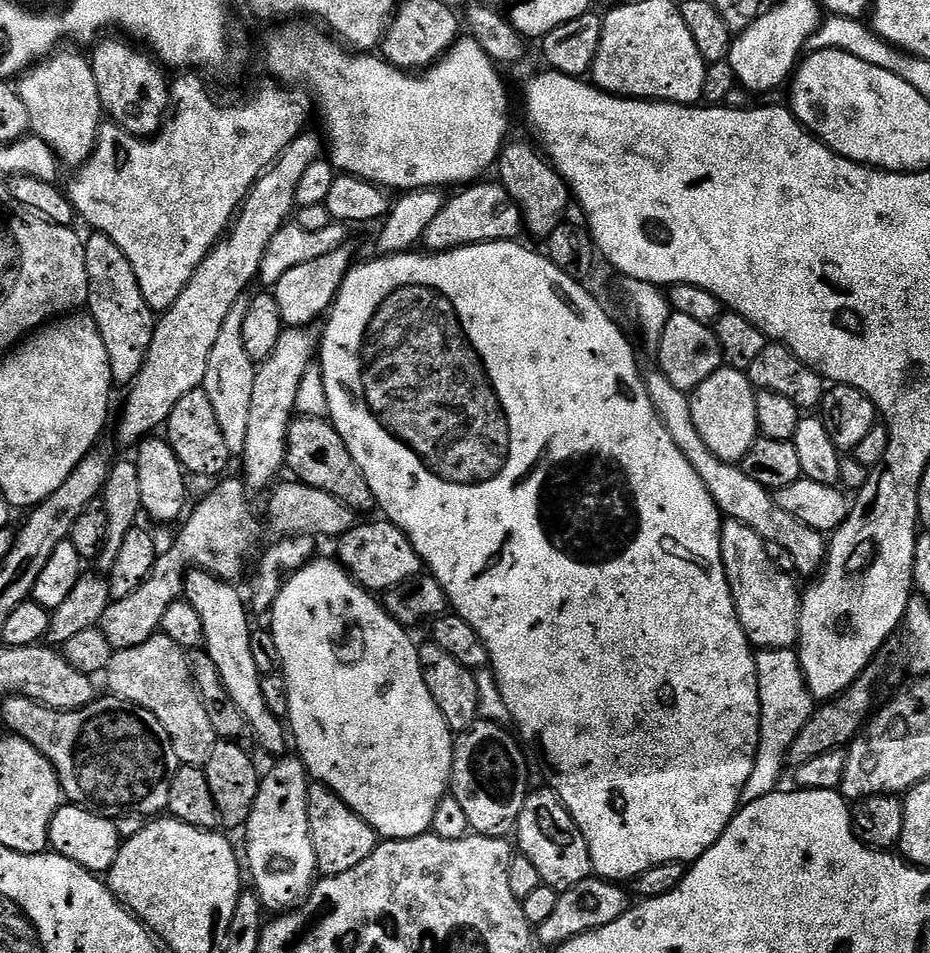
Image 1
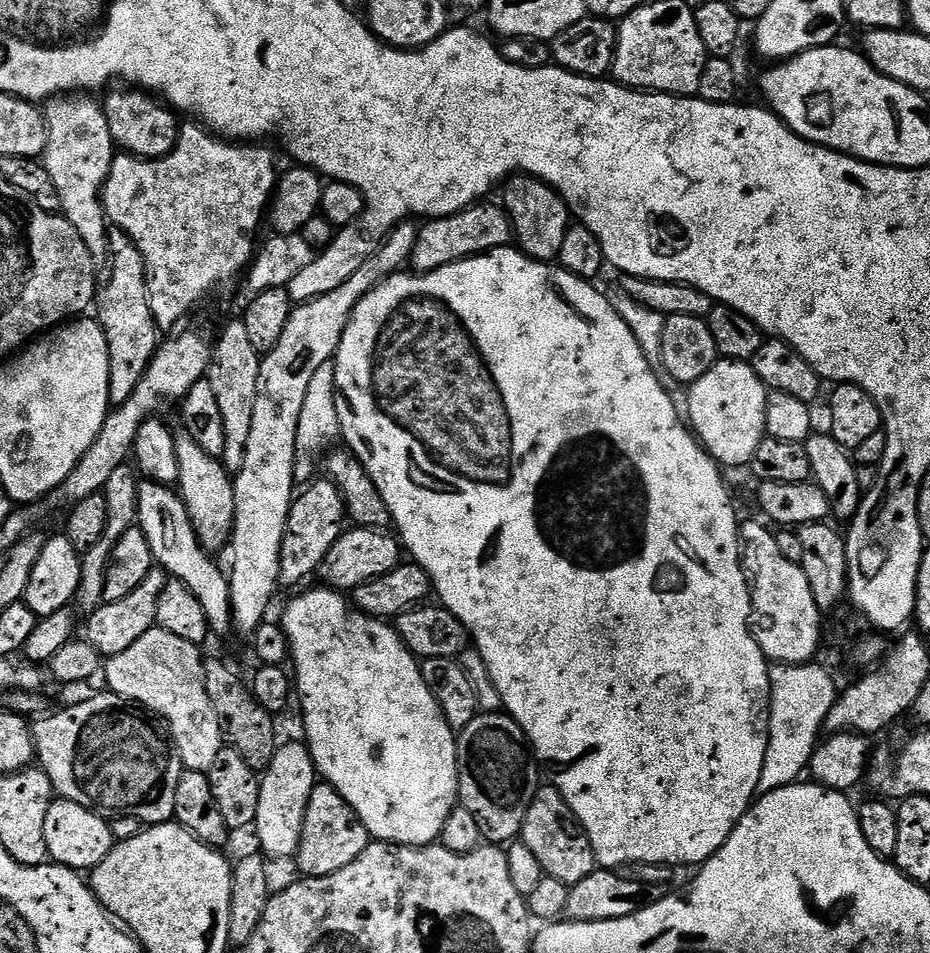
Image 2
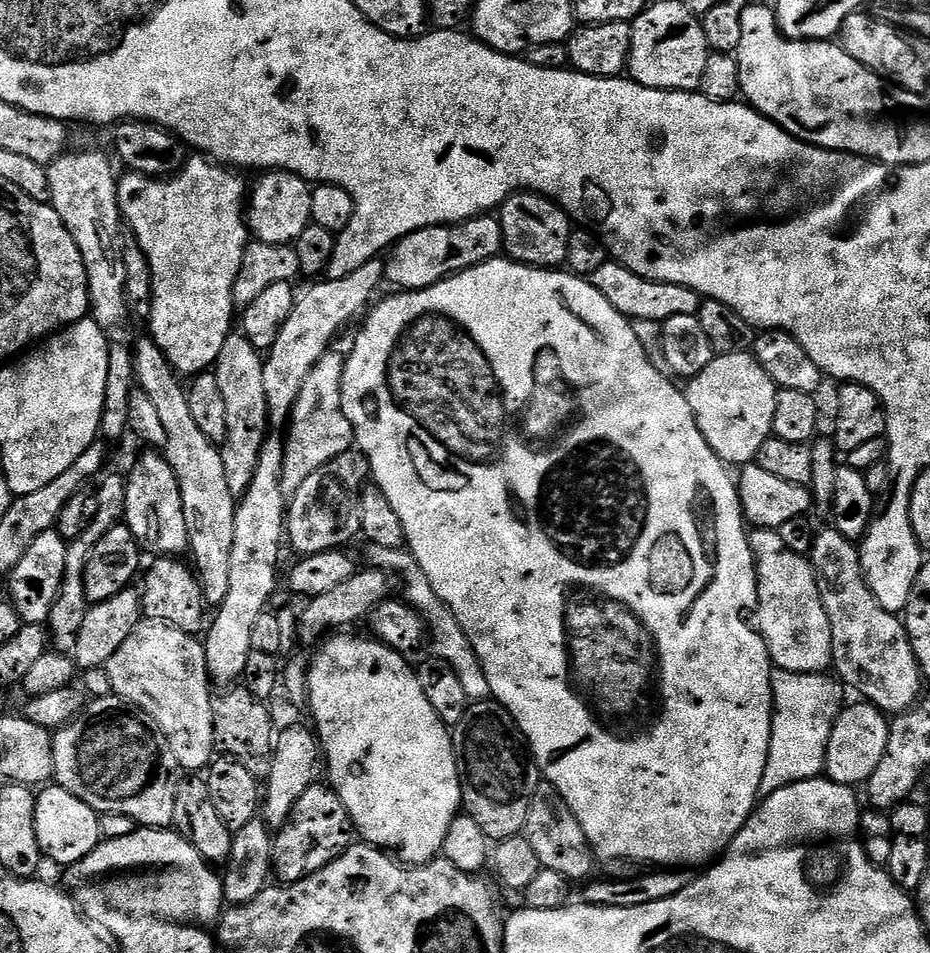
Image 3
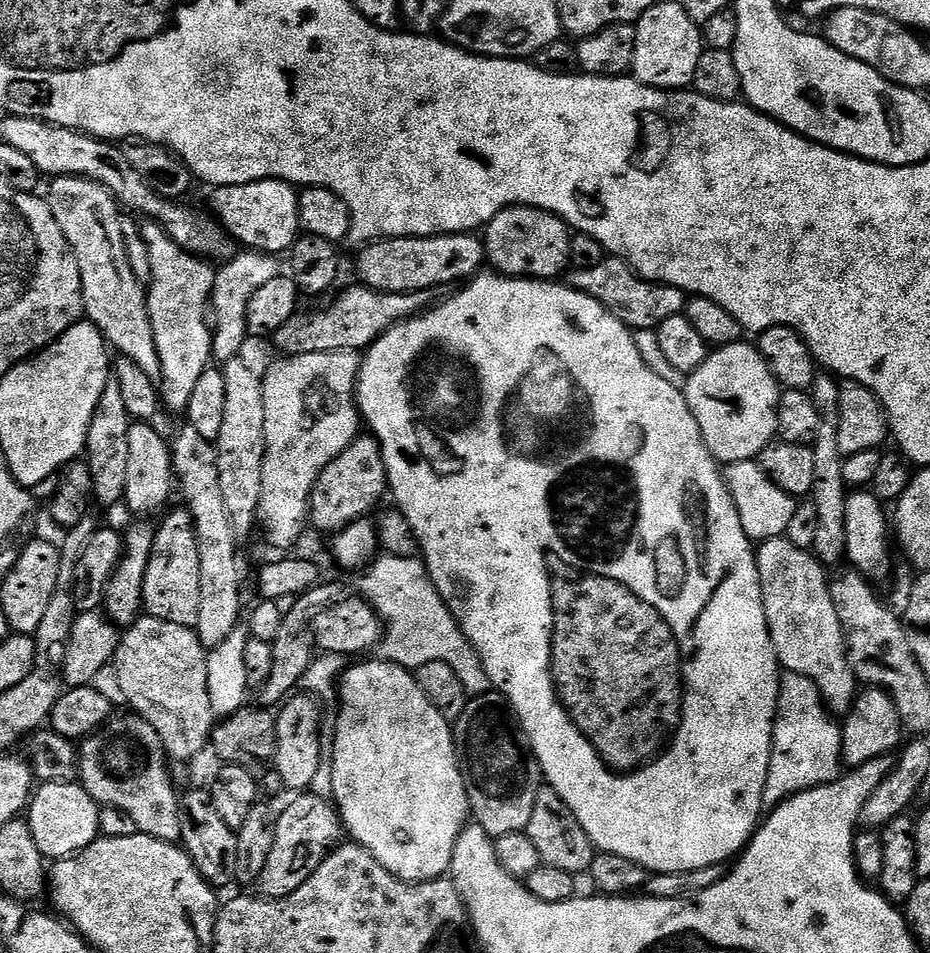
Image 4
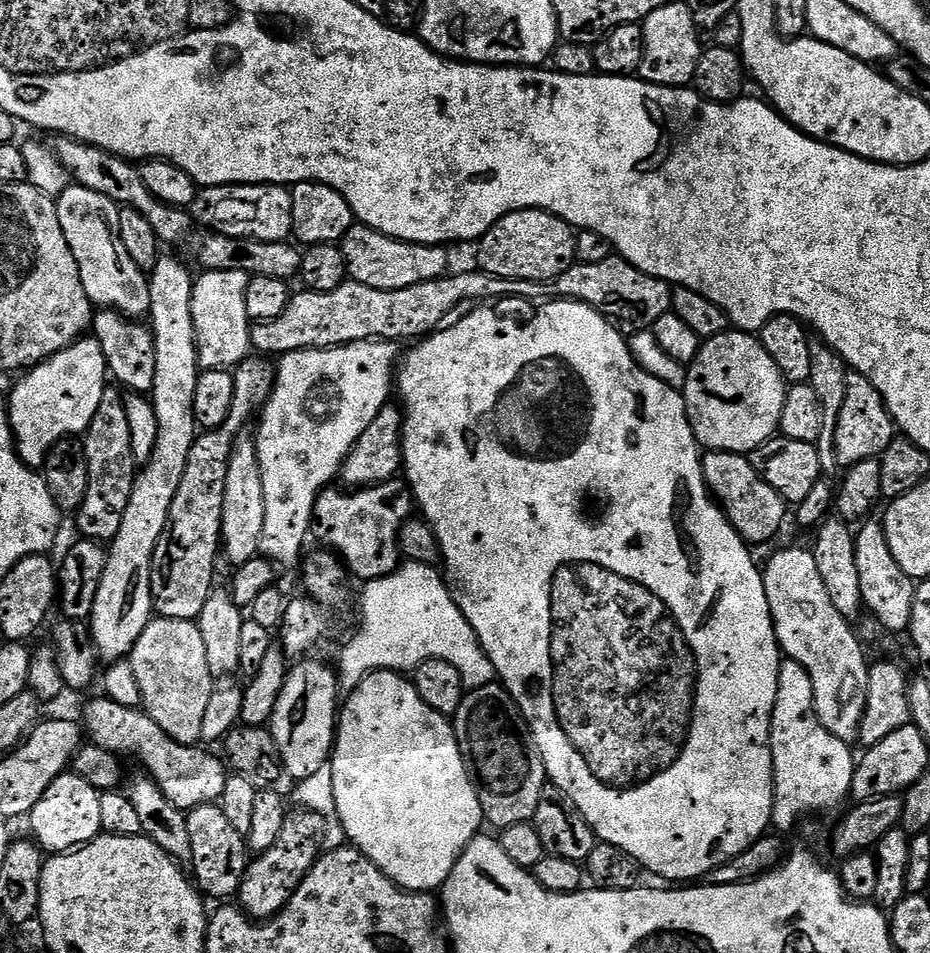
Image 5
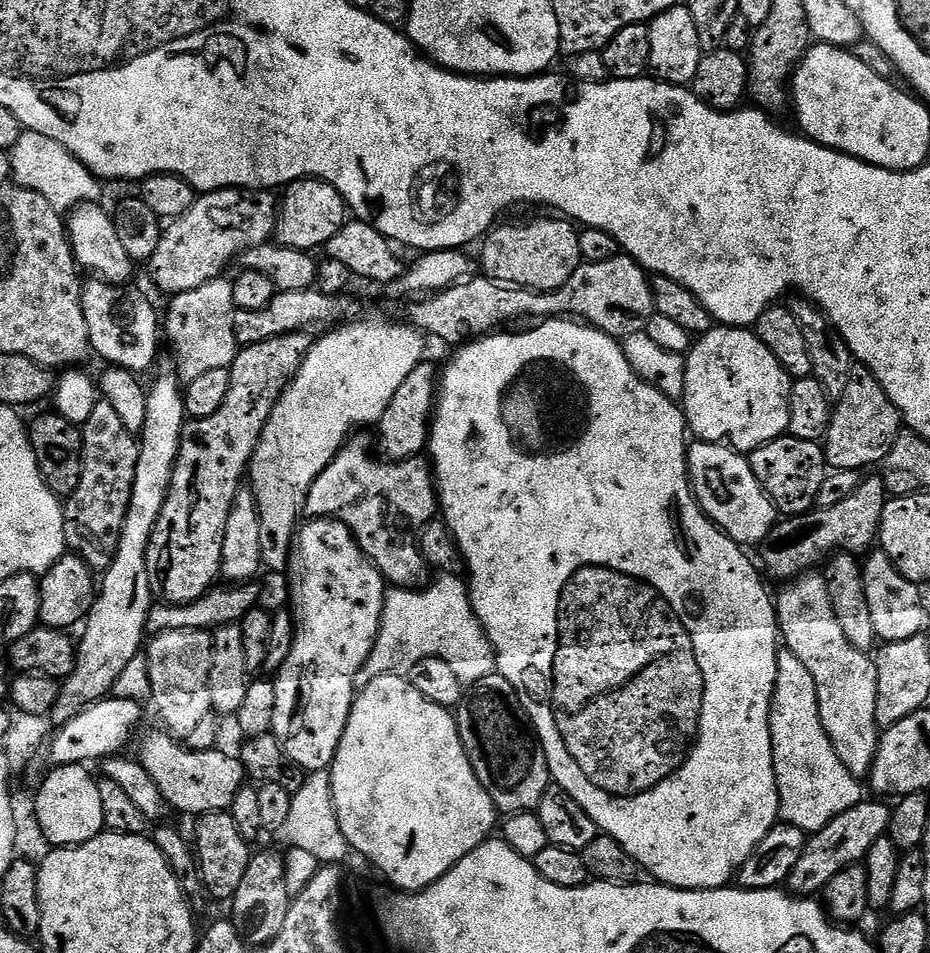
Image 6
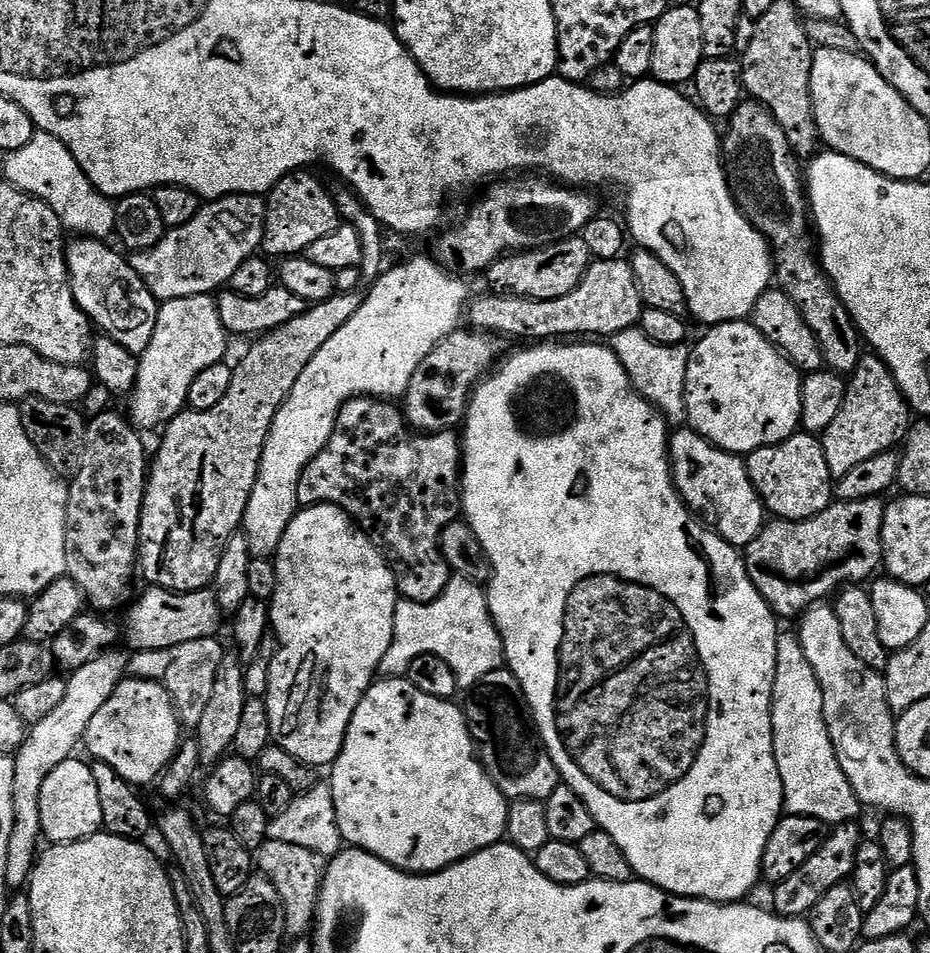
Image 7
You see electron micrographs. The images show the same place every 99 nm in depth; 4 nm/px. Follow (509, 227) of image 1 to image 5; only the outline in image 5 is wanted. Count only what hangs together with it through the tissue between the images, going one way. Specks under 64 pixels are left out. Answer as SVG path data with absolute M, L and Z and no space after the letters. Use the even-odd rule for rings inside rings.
M359 222L353 223L352 229L339 241L339 246L346 258L348 279L356 280L362 286L374 286L374 290L406 290L406 286L436 280L449 271L447 247L407 244Z

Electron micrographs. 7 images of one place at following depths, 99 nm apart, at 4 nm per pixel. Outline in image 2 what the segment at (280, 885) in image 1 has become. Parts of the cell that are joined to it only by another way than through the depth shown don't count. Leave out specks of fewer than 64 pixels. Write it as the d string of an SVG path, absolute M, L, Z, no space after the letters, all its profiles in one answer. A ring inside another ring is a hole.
M281 743L270 766L262 773L254 833L256 832L257 838L260 839L259 851L269 857L270 855L295 857L306 806L318 782L316 763L308 753L307 743L299 743Z

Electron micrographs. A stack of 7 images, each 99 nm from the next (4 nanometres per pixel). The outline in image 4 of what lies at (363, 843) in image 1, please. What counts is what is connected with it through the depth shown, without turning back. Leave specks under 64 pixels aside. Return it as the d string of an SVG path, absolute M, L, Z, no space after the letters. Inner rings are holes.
M309 790L293 796L296 797L284 809L279 809L274 850L270 850L270 858L266 858L266 870L262 870L258 881L259 895L270 900L281 900L294 894L294 890L298 890L298 886L302 886L302 882L309 880L318 866L326 862L329 854L340 847L346 836L340 810L331 799L316 797Z

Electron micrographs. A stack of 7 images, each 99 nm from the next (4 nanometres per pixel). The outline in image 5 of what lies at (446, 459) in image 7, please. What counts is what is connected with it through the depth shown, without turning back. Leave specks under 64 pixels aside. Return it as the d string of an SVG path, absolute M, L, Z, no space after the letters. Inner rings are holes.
M393 478L385 482L385 484L373 484L367 488L343 491L339 492L336 486L329 486L316 497L311 527L315 539L317 536L324 543L321 545L331 549L345 569L351 575L353 572L360 579L360 582L377 580L383 576L388 576L391 572L396 571L402 563L398 545L402 526L414 512L411 488L408 487L403 479Z

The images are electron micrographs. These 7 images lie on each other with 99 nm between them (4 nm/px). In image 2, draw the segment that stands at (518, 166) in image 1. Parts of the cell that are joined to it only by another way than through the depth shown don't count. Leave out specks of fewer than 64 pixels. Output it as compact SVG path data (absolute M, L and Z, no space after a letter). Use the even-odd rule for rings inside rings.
M513 174L502 185L502 207L512 220L512 231L519 251L533 260L552 262L559 257L570 223L568 204L549 184L536 176Z

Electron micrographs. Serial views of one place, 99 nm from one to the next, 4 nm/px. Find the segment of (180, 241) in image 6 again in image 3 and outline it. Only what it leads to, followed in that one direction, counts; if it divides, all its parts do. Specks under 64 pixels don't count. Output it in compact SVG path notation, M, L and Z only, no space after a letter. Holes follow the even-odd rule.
M268 170L261 176L264 177L256 185L251 185L246 201L246 219L251 239L267 244L295 245L298 234L302 234L302 230L312 223L310 202L313 185L293 172Z

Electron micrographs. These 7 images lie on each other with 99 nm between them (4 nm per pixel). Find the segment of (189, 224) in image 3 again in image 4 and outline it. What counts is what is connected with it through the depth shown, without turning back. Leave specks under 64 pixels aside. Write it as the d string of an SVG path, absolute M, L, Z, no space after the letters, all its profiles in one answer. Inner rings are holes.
M145 223L142 228L146 250L150 250L152 278L147 289L148 313L162 362L158 391L165 409L187 413L190 397L198 378L213 363L213 325L210 323L210 301L217 269L209 261L192 256L171 240L160 225Z

